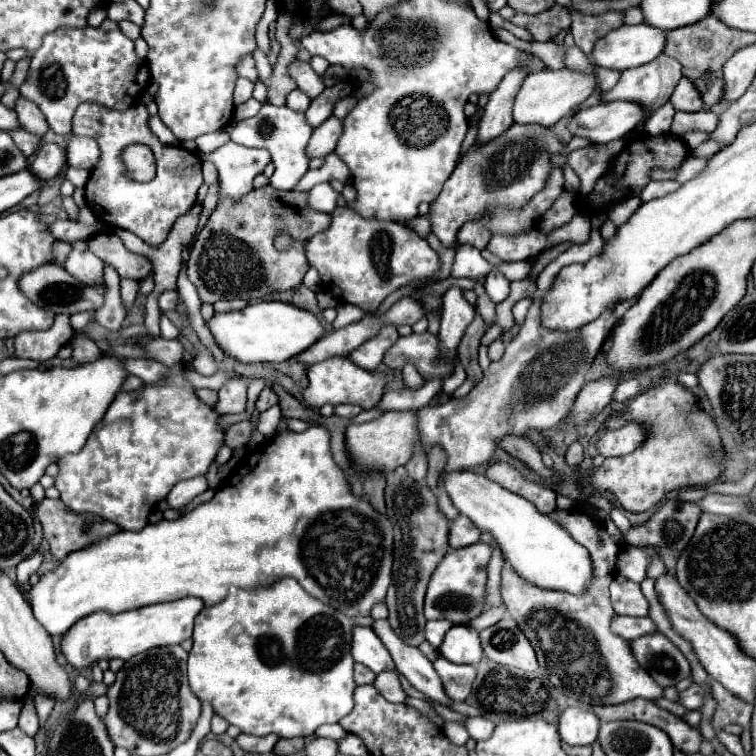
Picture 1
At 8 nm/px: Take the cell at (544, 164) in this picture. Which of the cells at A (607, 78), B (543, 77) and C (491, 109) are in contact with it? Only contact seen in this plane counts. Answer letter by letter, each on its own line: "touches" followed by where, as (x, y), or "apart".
A: apart
B: touches (532, 124)
C: touches (494, 138)

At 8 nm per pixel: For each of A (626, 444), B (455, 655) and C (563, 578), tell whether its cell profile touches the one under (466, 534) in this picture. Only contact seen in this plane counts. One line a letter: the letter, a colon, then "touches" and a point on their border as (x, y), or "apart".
A: apart
B: apart
C: touches (472, 522)

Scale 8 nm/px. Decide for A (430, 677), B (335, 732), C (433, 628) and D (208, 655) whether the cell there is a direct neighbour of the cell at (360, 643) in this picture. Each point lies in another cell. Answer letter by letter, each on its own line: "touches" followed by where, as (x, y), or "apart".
A: touches (385, 647)
B: apart
C: apart
D: touches (351, 644)

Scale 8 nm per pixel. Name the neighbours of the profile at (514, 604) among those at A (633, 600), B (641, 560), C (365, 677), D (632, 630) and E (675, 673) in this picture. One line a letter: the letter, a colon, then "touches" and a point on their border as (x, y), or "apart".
A: touches (609, 595)
B: touches (616, 559)
C: apart
D: touches (616, 633)
E: touches (644, 667)

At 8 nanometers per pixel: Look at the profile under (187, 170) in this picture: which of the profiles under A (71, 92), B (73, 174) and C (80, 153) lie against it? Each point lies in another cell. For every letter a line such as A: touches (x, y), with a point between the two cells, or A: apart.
A: touches (101, 105)
B: touches (87, 178)
C: touches (96, 144)

